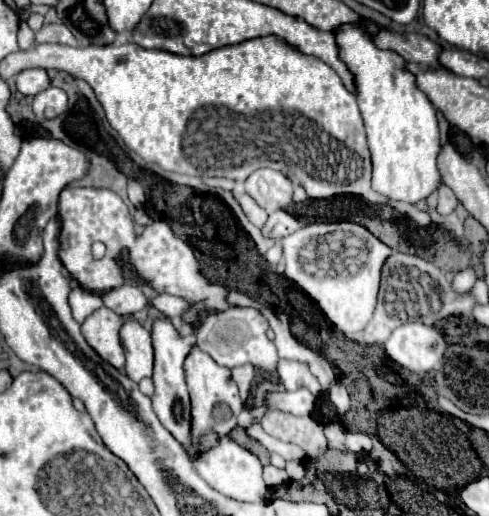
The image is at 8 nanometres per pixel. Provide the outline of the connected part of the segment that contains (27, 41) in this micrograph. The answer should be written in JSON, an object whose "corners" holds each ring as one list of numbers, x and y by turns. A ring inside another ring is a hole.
{"corners":[[20,23,18,43,20,43,20,49,30,49,34,45,34,31,26,23]]}

